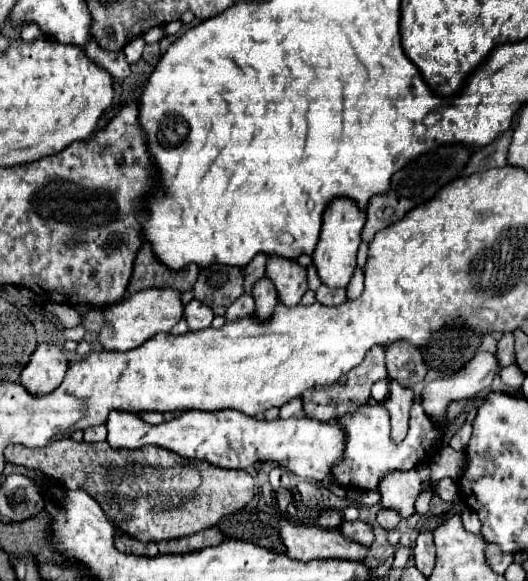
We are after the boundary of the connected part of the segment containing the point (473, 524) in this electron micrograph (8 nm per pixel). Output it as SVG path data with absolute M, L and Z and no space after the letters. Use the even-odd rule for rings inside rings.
M469 509L464 510L461 513L461 519L467 531L471 531L471 533L477 533L477 535L481 535L481 521L479 521L479 518L474 511Z

